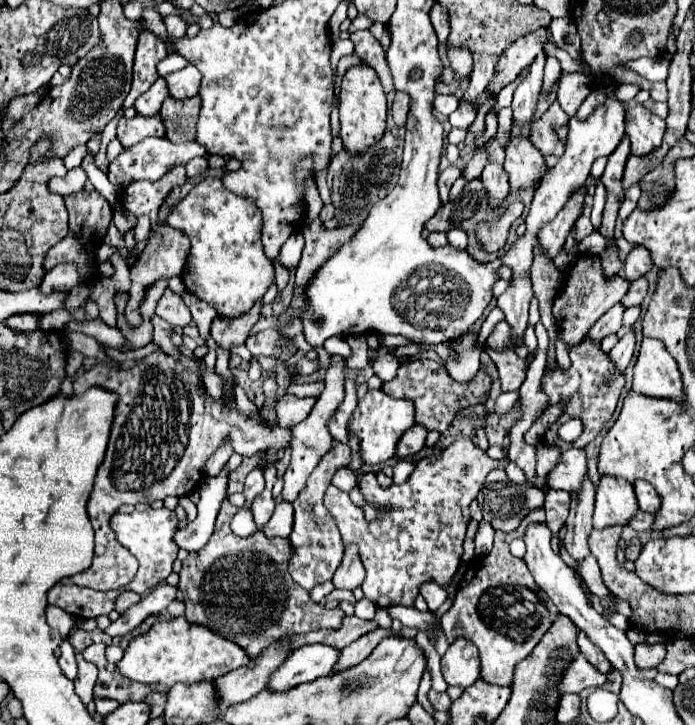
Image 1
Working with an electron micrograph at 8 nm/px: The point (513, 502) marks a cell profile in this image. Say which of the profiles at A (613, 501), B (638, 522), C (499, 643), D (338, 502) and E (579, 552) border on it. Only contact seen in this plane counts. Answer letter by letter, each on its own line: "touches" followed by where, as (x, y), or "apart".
A: apart
B: apart
C: touches (520, 521)
D: touches (486, 476)
E: apart

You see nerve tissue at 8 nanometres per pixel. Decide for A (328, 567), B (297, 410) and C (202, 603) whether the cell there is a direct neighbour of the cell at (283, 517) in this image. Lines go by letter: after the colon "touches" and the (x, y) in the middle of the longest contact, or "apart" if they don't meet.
A: touches (293, 520)
B: apart
C: touches (273, 537)

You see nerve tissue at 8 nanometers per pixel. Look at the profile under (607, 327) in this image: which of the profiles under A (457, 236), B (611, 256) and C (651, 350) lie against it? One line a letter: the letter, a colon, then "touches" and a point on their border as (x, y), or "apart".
A: apart
B: apart
C: apart

